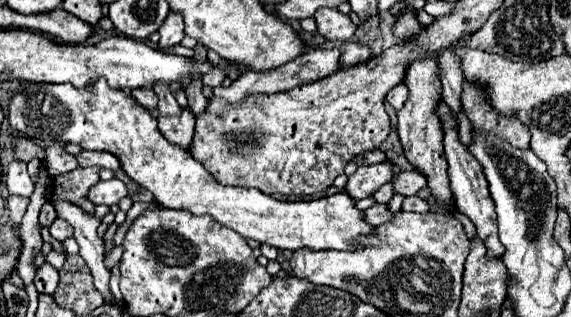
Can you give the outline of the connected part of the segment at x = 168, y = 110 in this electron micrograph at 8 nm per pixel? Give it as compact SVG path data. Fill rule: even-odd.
M153 88L153 90L159 96L157 110L159 110L161 116L179 116L181 114L183 108L177 104L175 96L171 94L171 88Z

